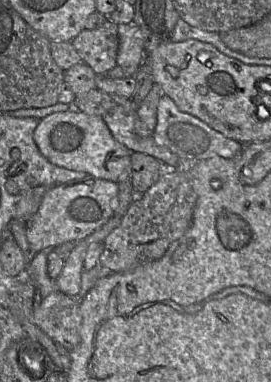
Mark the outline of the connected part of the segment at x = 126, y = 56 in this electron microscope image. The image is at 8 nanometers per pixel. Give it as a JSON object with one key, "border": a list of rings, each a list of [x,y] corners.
{"border":[[[134,22],[117,26],[119,35],[117,65],[123,69],[139,70],[146,58],[143,34]]]}

